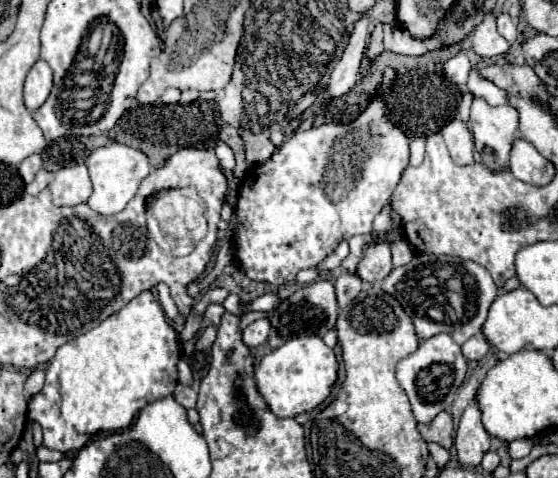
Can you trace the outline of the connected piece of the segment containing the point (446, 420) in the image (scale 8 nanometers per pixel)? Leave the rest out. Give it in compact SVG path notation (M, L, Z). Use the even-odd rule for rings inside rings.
M441 412L429 426L419 424L419 432L427 442L437 442L447 450L453 446L453 418L449 412Z

